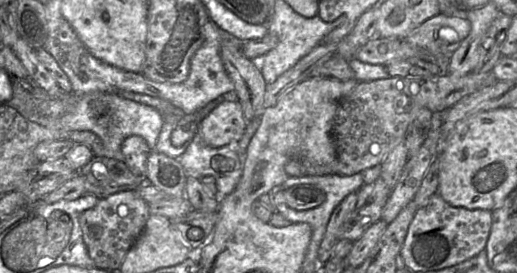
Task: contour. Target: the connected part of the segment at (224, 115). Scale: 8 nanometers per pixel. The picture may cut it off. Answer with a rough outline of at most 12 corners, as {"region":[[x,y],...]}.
{"region":[[239,100],[222,101],[200,122],[207,145],[238,141],[246,126]]}

